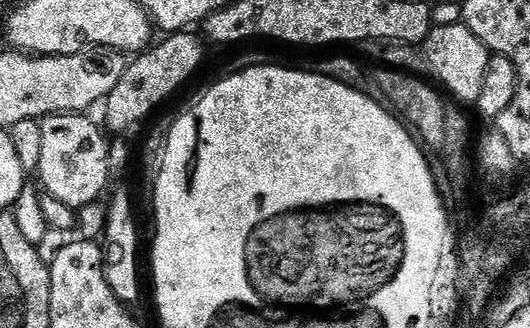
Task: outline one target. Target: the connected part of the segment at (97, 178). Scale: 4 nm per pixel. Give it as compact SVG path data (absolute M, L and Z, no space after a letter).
M84 112L52 114L40 122L42 154L38 171L39 185L44 194L54 196L54 200L62 200L62 204L77 212L92 203L99 203L110 182L109 139L104 139L105 131L99 126L100 131L88 117Z

